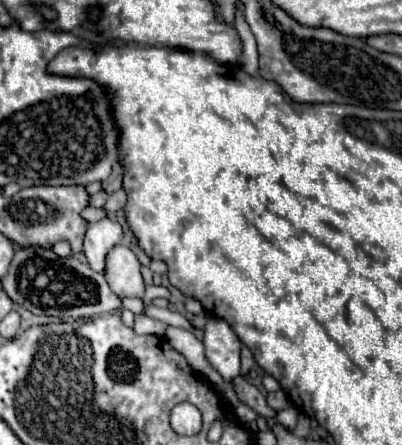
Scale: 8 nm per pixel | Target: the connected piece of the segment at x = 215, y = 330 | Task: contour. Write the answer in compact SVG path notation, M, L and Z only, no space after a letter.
M209 317L203 331L203 345L205 345L205 357L209 365L225 381L231 381L240 375L241 341L223 319Z

